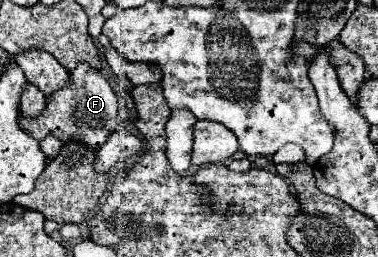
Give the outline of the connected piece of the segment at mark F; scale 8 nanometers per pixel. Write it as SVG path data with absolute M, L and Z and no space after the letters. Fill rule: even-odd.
M85 62L77 64L77 68L71 72L71 84L67 88L47 96L47 108L39 118L31 120L21 116L21 126L37 140L45 138L45 134L51 132L59 140L79 140L83 144L89 144L89 148L99 148L105 144L105 140L109 140L109 136L125 122L127 118L121 112L117 94L111 90L101 72L93 72L93 68Z

